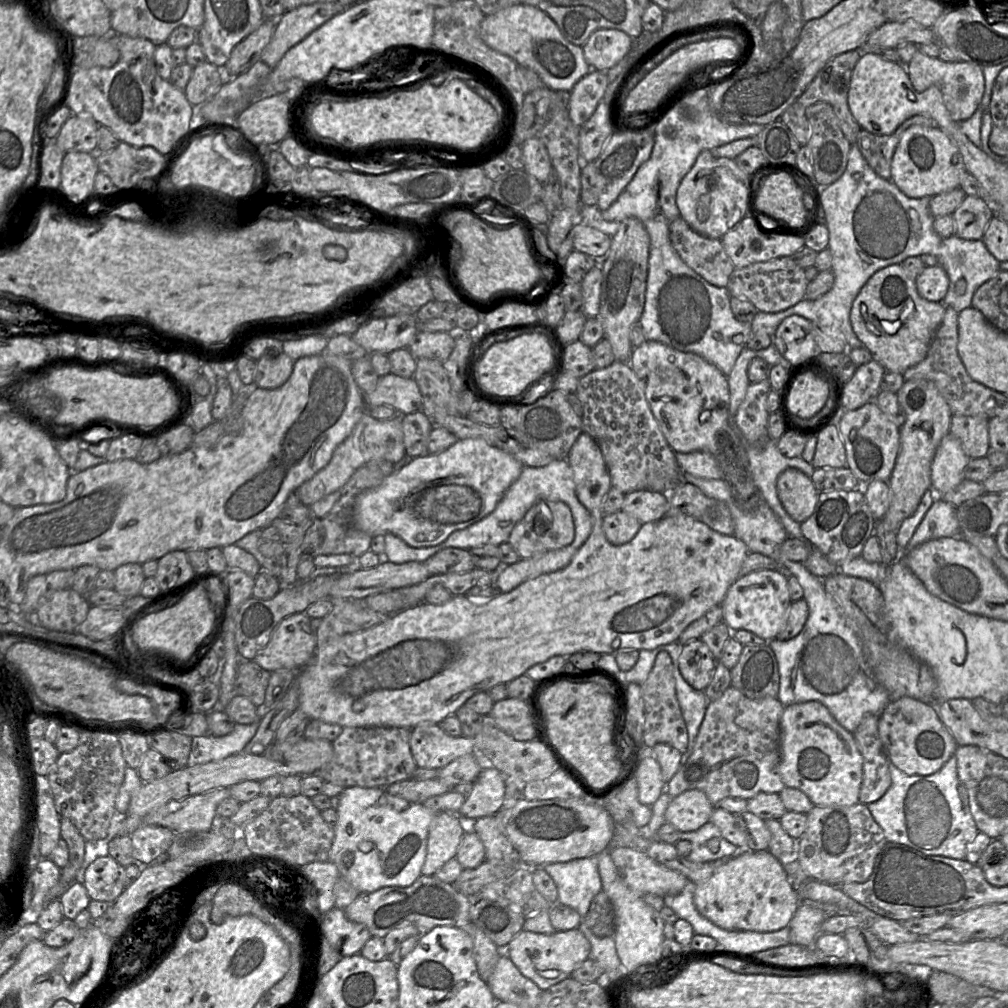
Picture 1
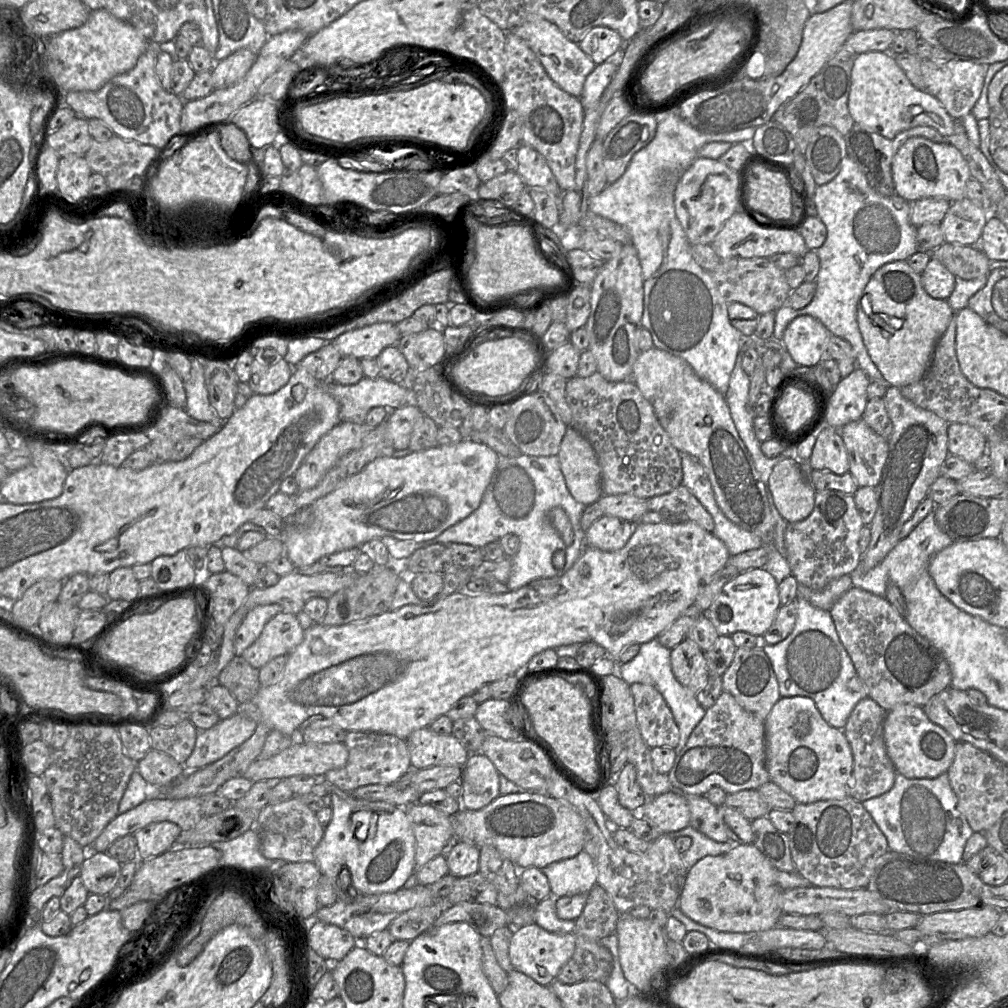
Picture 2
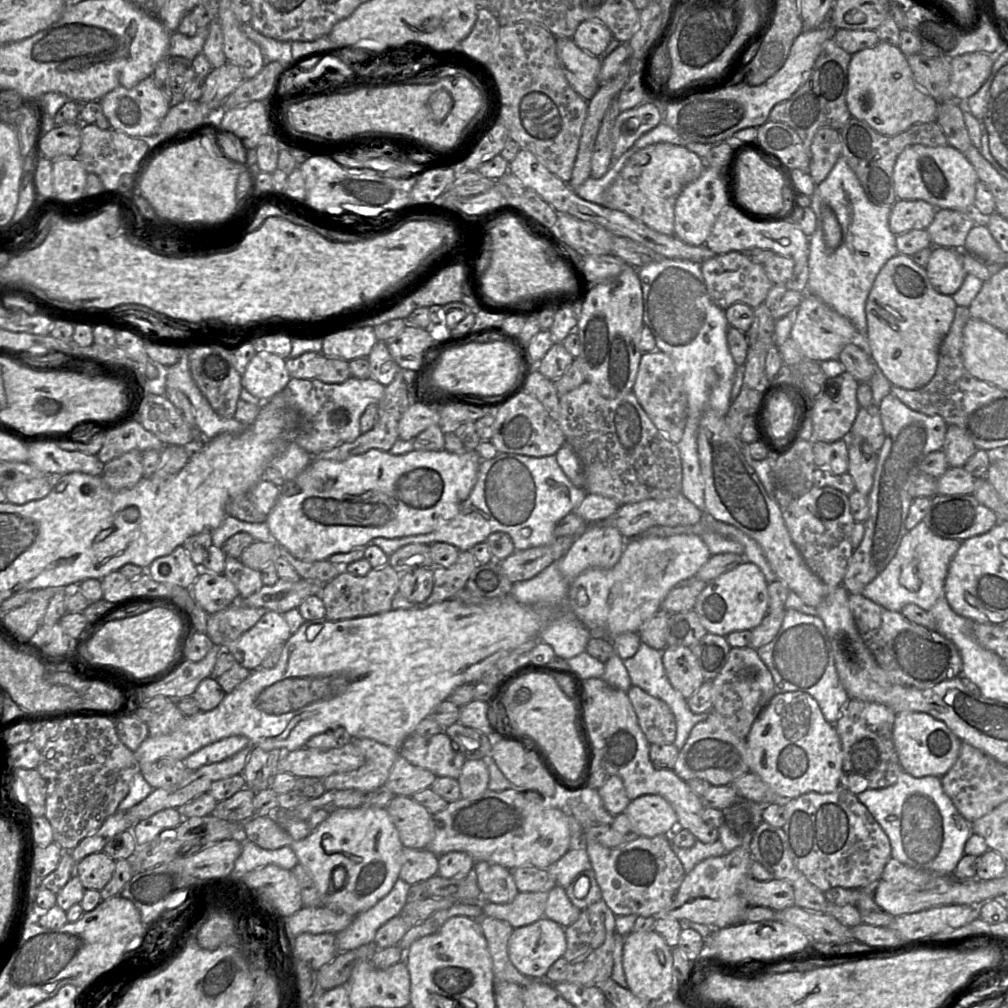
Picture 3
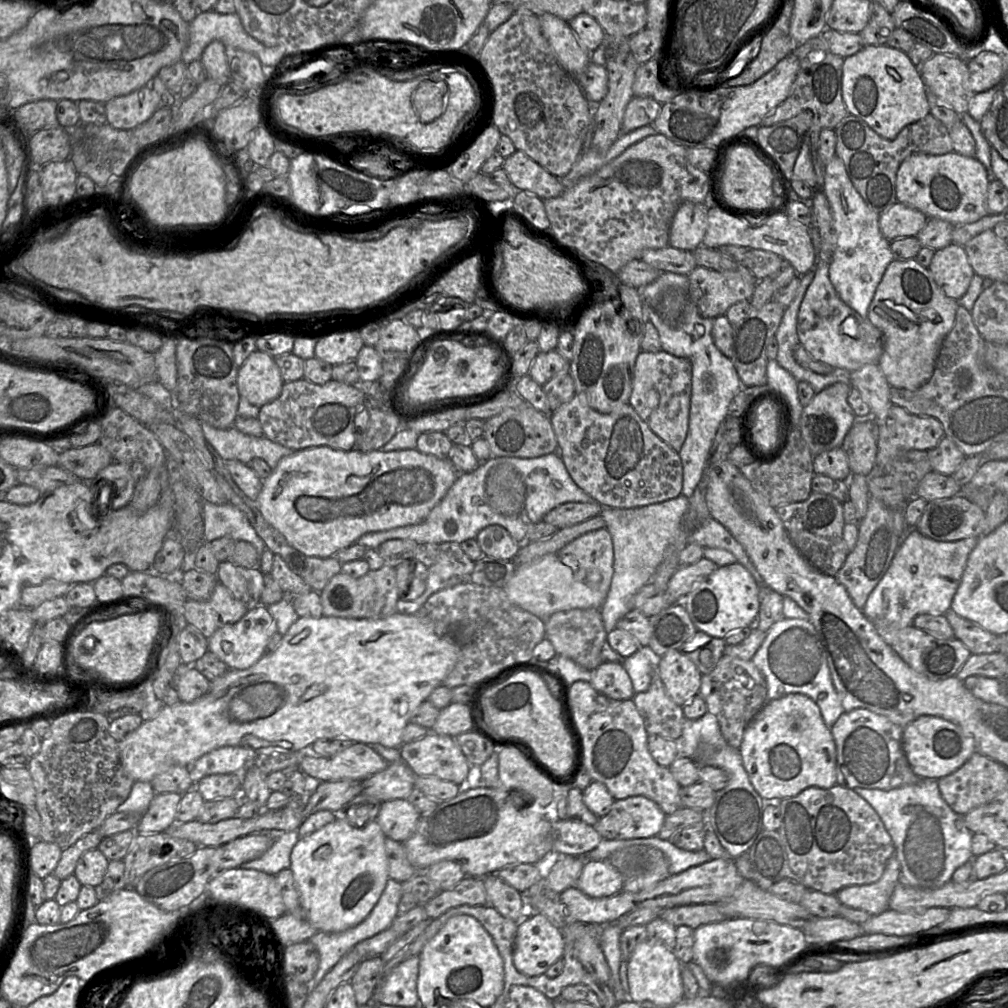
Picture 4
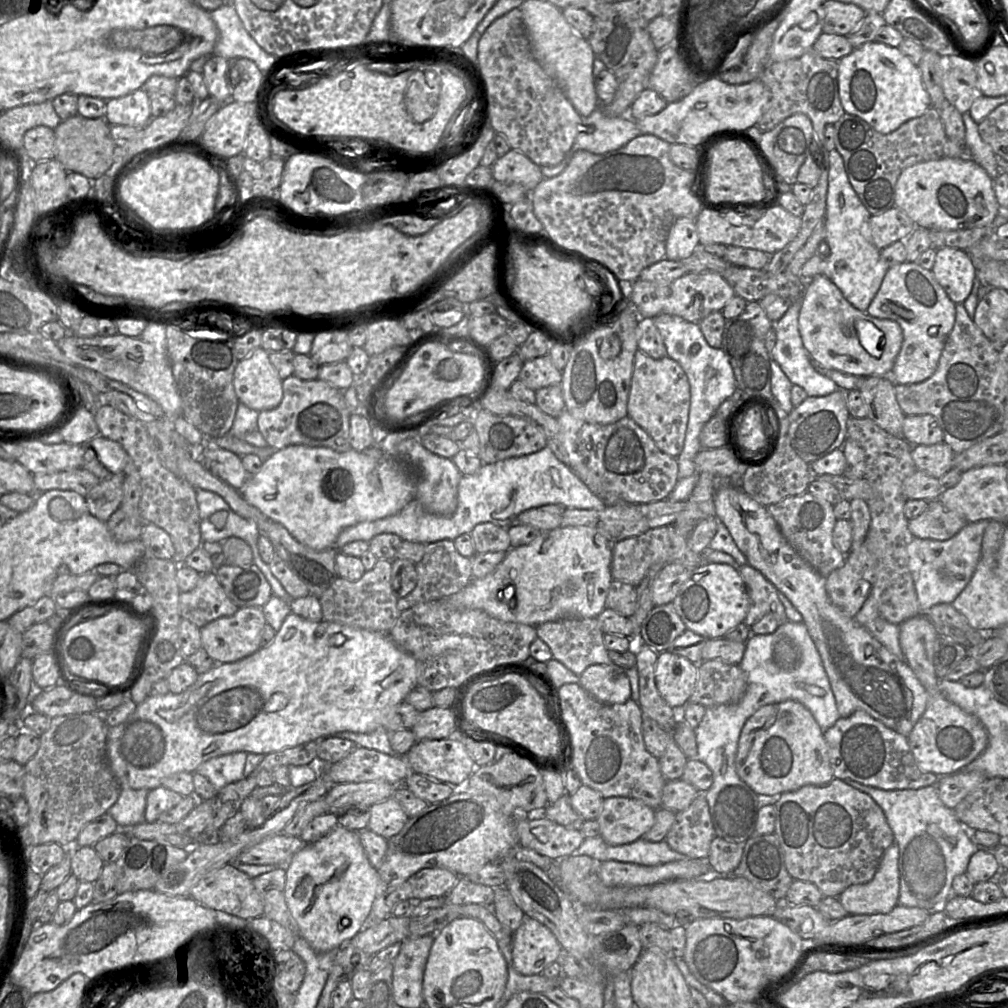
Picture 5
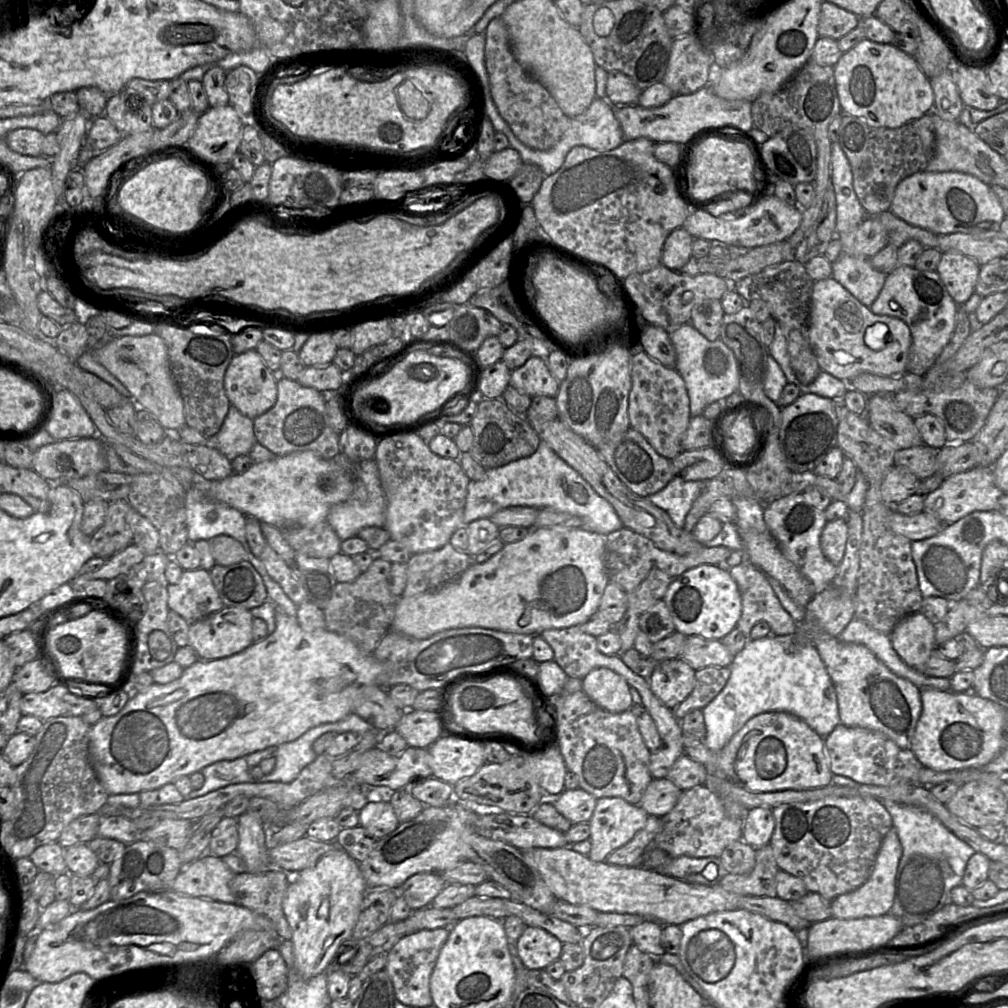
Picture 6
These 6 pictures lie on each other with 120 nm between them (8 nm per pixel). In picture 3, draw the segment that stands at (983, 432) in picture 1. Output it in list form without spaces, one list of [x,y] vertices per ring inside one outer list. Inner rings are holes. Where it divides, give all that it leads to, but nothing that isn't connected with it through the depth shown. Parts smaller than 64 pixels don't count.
[[[948,425],[941,449],[949,467],[963,467],[977,448],[967,433],[956,425]]]

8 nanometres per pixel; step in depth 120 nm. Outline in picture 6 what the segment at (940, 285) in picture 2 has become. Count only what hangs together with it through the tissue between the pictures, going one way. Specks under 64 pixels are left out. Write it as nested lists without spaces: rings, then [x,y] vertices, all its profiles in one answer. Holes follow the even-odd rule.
[[[956,251],[943,252],[936,268],[949,295],[958,305],[975,292],[979,270],[980,265],[974,259]]]

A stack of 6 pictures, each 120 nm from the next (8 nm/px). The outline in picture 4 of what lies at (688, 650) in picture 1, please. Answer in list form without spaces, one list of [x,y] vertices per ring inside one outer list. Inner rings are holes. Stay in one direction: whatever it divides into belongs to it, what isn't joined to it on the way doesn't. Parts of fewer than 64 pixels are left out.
[[[679,650],[660,656],[658,671],[668,695],[677,705],[683,707],[699,695],[702,674]]]

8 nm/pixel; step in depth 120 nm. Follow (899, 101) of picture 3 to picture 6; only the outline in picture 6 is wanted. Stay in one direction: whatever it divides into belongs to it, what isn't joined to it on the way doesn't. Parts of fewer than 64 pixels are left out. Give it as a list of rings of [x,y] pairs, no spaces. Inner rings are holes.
[[[864,39],[845,52],[833,68],[842,112],[864,119],[871,126],[898,128],[933,112],[934,94],[930,79],[914,57],[892,44]]]

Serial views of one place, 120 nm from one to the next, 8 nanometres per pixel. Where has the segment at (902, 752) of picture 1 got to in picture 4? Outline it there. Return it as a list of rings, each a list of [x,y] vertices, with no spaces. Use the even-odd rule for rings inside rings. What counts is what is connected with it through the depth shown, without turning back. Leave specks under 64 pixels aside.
[[[921,716],[908,724],[902,732],[902,748],[918,777],[937,781],[955,772],[976,752],[969,734],[958,725],[936,716]]]

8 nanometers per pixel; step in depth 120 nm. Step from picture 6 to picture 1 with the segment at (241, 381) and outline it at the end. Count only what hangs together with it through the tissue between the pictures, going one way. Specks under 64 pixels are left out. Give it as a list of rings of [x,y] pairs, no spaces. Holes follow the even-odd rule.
[[[266,352],[256,361],[254,385],[263,389],[282,386],[293,371],[294,360],[284,352]]]

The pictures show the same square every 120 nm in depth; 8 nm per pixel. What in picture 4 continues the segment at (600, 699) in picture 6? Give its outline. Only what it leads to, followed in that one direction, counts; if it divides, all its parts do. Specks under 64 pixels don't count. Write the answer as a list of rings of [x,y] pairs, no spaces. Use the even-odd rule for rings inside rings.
[[[601,663],[592,670],[590,684],[599,693],[614,700],[631,699],[635,694],[631,678],[621,663]]]

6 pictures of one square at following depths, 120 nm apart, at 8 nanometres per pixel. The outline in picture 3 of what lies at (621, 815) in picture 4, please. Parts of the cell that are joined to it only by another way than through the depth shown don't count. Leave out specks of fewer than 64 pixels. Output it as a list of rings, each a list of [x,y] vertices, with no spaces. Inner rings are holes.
[[[647,794],[631,800],[624,813],[639,836],[670,835],[678,826],[674,808],[659,795]]]

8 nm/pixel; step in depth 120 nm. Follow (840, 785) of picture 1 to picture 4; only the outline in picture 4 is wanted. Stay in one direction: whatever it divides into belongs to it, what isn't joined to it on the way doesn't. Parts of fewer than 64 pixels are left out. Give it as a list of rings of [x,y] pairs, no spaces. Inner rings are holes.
[[[804,694],[767,702],[747,726],[739,748],[749,779],[765,799],[785,799],[809,787],[836,785],[836,744],[817,704]]]

